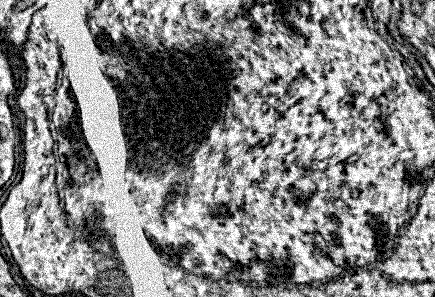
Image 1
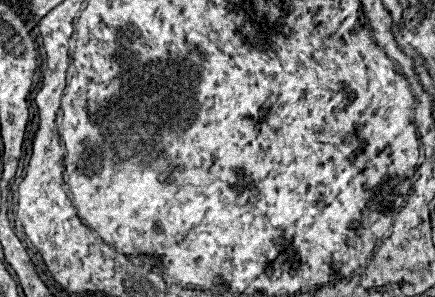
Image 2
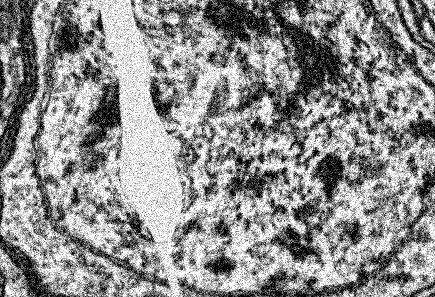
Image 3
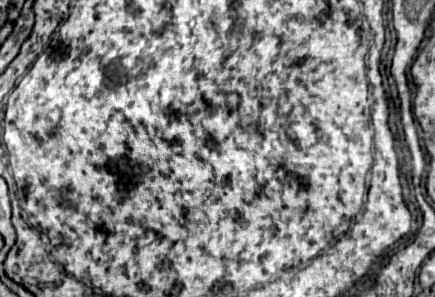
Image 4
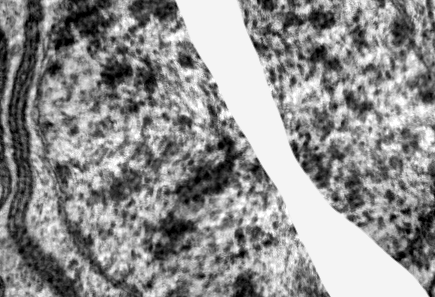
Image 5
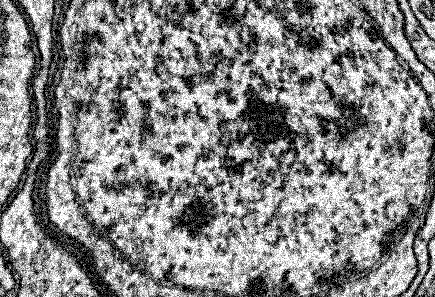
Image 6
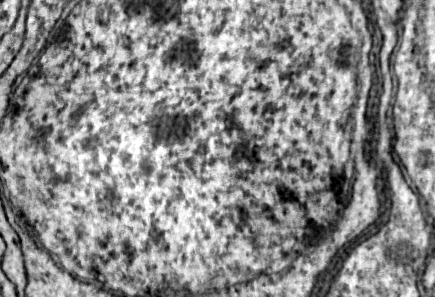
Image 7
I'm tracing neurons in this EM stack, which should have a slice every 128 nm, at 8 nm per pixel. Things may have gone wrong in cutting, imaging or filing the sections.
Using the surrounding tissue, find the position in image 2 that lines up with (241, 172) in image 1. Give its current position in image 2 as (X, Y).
(231, 175)

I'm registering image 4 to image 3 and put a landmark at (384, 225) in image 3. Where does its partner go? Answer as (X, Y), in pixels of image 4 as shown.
(65, 229)

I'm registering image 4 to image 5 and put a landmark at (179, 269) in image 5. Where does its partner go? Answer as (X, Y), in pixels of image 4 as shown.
(231, 256)

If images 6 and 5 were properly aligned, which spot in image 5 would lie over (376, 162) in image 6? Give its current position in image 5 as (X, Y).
(391, 154)

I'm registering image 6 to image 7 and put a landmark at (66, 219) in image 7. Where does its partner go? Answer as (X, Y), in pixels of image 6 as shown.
(368, 219)

